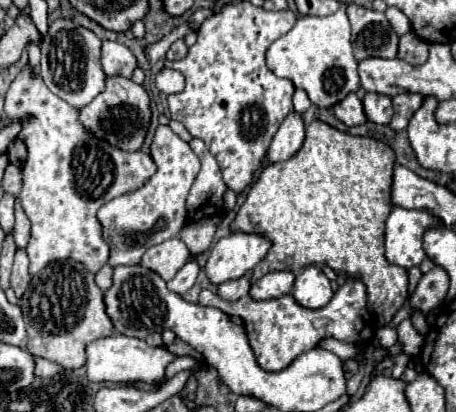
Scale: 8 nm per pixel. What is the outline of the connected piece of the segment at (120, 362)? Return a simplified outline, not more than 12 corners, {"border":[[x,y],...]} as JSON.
{"border":[[121,333],[85,349],[89,381],[159,385],[167,347]]}

